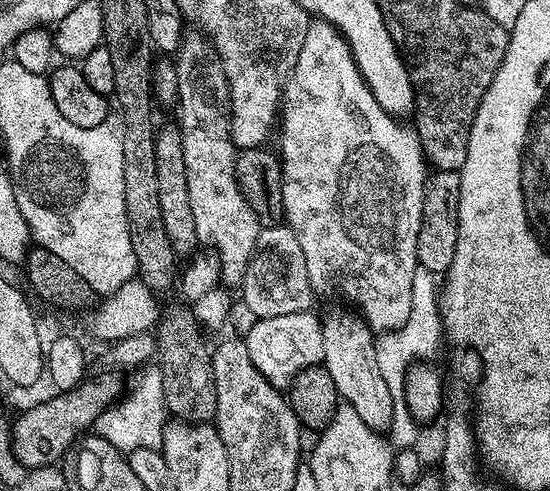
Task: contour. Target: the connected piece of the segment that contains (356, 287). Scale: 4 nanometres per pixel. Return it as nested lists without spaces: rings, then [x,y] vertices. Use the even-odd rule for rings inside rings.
[[[319,19],[313,20],[306,31],[306,43],[302,43],[302,51],[298,51],[298,63],[292,69],[292,74],[288,77],[288,82],[284,85],[282,94],[282,125],[284,121],[284,130],[280,133],[280,149],[278,148],[278,156],[281,160],[280,174],[282,175],[282,203],[284,204],[284,221],[289,229],[293,229],[298,235],[298,243],[302,246],[302,255],[306,255],[306,275],[310,275],[310,287],[313,294],[328,293],[331,289],[337,289],[342,296],[345,297],[349,306],[355,307],[360,316],[364,318],[364,322],[372,328],[373,333],[379,335],[389,333],[398,327],[402,327],[402,323],[406,323],[406,319],[410,319],[410,303],[414,299],[414,271],[416,270],[416,252],[418,251],[418,231],[422,227],[422,199],[424,198],[424,183],[426,180],[426,162],[424,153],[420,150],[420,140],[417,139],[415,132],[411,128],[408,129],[404,125],[399,125],[397,118],[393,114],[388,113],[378,103],[378,99],[374,99],[374,95],[370,91],[370,87],[364,81],[364,77],[358,71],[356,61],[352,58],[352,49],[348,46],[348,42],[344,40],[334,25],[328,24],[326,21]]]

